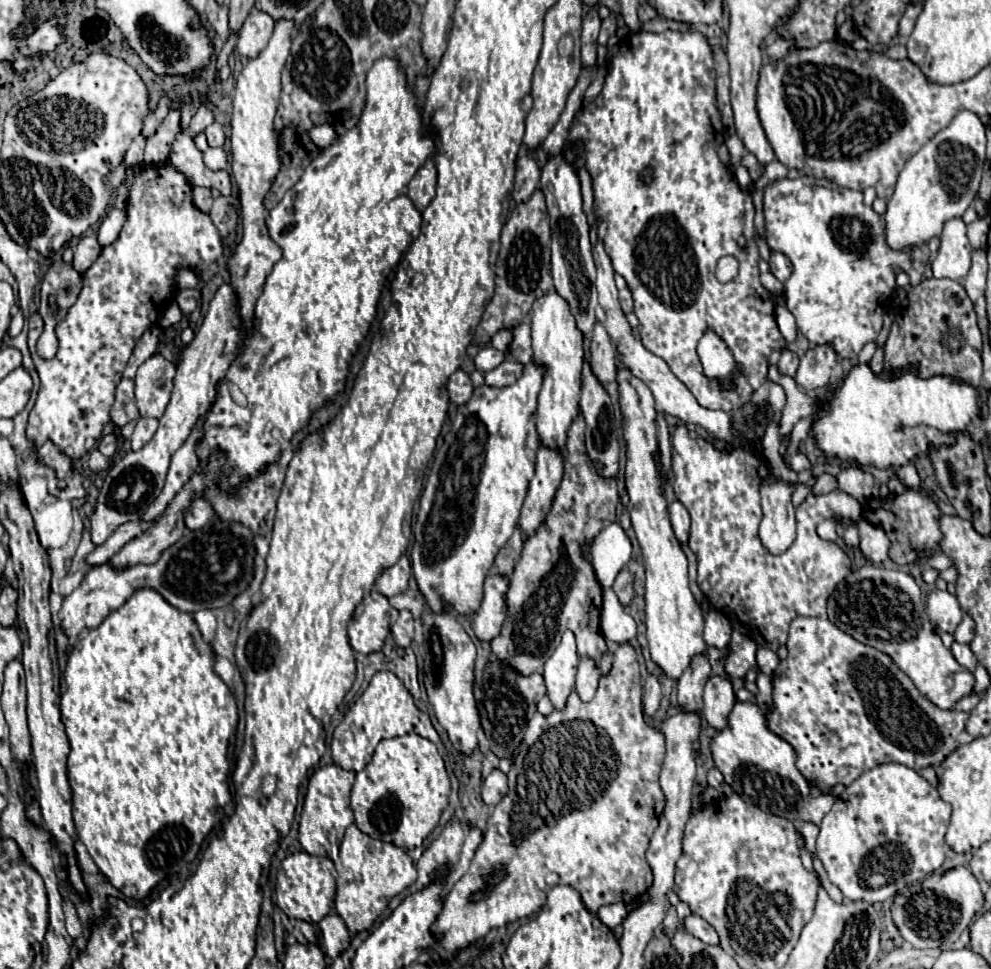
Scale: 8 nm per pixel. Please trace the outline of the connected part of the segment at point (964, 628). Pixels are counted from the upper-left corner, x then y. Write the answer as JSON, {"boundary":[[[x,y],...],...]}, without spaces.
{"boundary":[[[965,614],[965,616],[963,616],[963,622],[957,626],[953,638],[955,638],[955,642],[959,642],[959,644],[969,644],[969,642],[973,640],[973,636],[975,636],[975,622],[971,620],[971,616]]]}

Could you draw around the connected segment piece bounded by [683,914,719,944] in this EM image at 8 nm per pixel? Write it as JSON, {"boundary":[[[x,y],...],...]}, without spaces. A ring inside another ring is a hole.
{"boundary":[[[691,914],[683,920],[683,926],[689,934],[693,934],[695,938],[703,940],[705,944],[719,944],[719,934],[715,932],[715,928],[711,924],[707,924],[703,918]]]}

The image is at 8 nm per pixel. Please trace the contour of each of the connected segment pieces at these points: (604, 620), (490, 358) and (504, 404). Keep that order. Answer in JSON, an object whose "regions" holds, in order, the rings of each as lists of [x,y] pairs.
{"regions":[[[[611,588],[603,592],[603,612],[601,612],[601,632],[607,640],[625,644],[635,638],[637,626],[635,620],[625,612],[623,604]]],[[[485,346],[479,350],[479,354],[475,356],[475,366],[479,372],[489,372],[493,368],[497,368],[501,362],[505,360],[505,354],[495,350],[493,346]]],[[[519,324],[513,330],[509,352],[525,366],[523,376],[507,388],[475,388],[471,400],[459,406],[451,430],[445,434],[441,448],[435,452],[425,490],[419,500],[417,522],[413,528],[415,542],[411,548],[411,568],[419,592],[435,614],[443,612],[445,608],[449,608],[457,616],[475,614],[475,608],[479,608],[479,600],[483,600],[483,580],[489,574],[499,548],[503,548],[517,526],[529,480],[535,472],[539,436],[533,426],[533,416],[537,410],[537,394],[545,370],[533,362],[529,324]]]]}

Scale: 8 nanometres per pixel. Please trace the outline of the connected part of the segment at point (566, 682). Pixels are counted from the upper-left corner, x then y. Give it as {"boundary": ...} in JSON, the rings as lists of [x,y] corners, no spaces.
{"boundary":[[[565,632],[561,644],[557,646],[555,654],[547,660],[545,672],[543,672],[547,696],[553,704],[553,708],[557,708],[557,710],[565,708],[567,696],[573,690],[577,664],[579,664],[579,656],[577,656],[577,648],[575,648],[575,636],[573,636],[573,632]]]}

